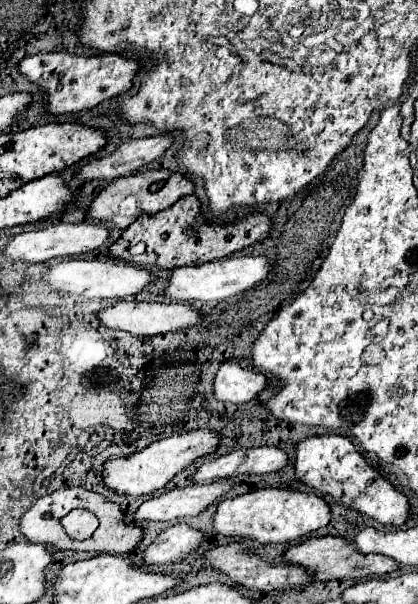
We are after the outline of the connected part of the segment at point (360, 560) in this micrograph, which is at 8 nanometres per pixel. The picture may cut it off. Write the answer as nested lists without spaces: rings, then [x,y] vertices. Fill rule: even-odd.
[[[324,536],[324,538],[308,538],[302,544],[290,546],[284,554],[286,562],[302,566],[308,574],[312,574],[316,580],[336,580],[336,578],[366,578],[366,576],[376,576],[376,574],[384,574],[384,572],[392,572],[398,568],[396,562],[392,562],[392,558],[388,556],[380,556],[380,554],[360,554],[356,552],[356,548],[352,546],[352,542],[344,540],[344,538],[332,538],[332,536]]]

